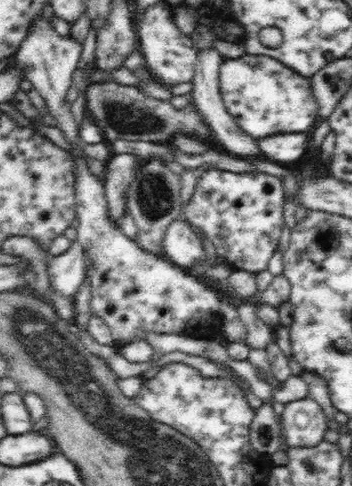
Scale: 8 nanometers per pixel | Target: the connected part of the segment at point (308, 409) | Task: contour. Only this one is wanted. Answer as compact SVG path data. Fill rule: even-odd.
M309 397L286 403L281 427L289 448L316 447L324 439L328 418L322 407Z

